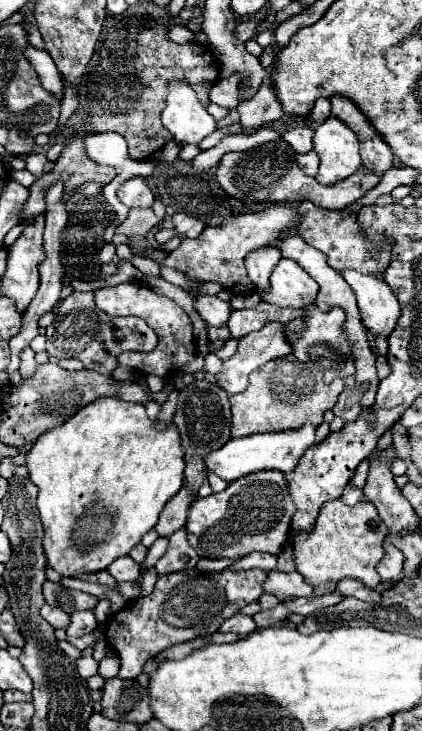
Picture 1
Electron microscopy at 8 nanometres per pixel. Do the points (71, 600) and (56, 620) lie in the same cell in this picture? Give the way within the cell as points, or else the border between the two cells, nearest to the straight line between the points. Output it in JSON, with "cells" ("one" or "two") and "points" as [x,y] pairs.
{"cells":"two","points":[[45,602],[48,603],[48,605],[59,607],[60,609],[62,609],[62,611],[65,611],[69,614]]}

